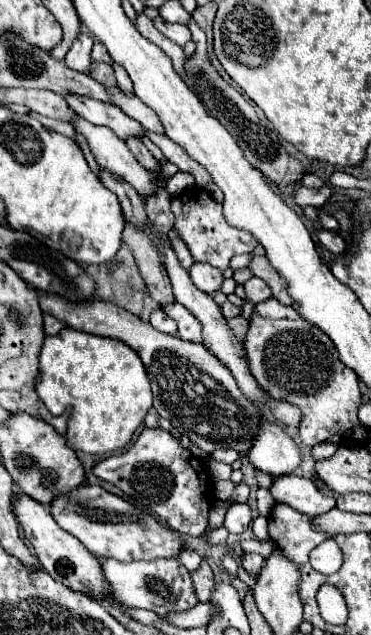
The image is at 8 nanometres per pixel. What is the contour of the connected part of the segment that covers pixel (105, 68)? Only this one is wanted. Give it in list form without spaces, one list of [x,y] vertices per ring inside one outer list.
[[[93,63],[91,75],[93,75],[97,81],[101,81],[101,83],[115,85],[115,73],[113,73],[113,67],[111,67],[111,65],[95,65],[95,63]]]

